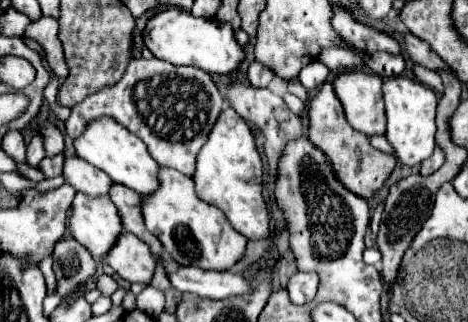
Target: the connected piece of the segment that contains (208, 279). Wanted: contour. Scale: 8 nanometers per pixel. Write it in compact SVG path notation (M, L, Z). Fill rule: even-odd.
M159 258L159 262L165 266L171 286L179 292L189 292L193 296L211 300L223 300L249 292L249 282L239 274L231 274L227 270L215 272L201 270L197 266L181 266L171 258Z

